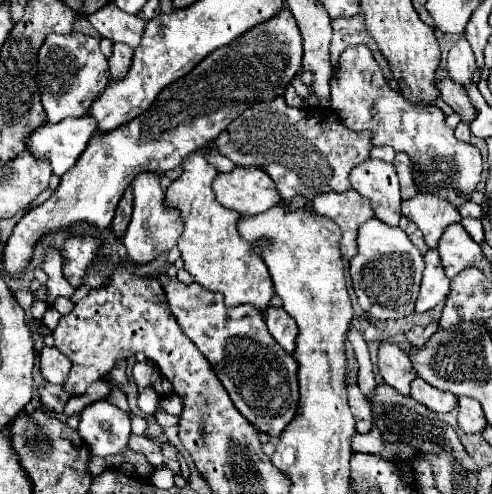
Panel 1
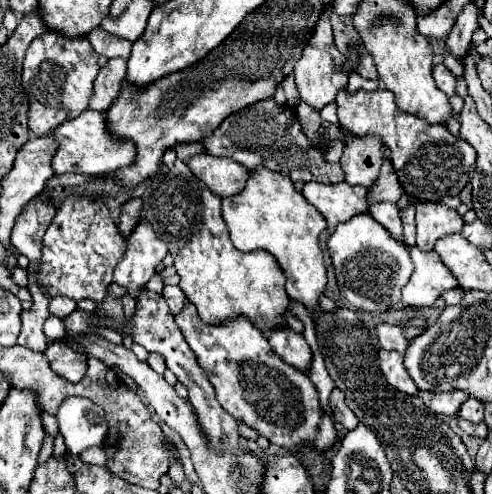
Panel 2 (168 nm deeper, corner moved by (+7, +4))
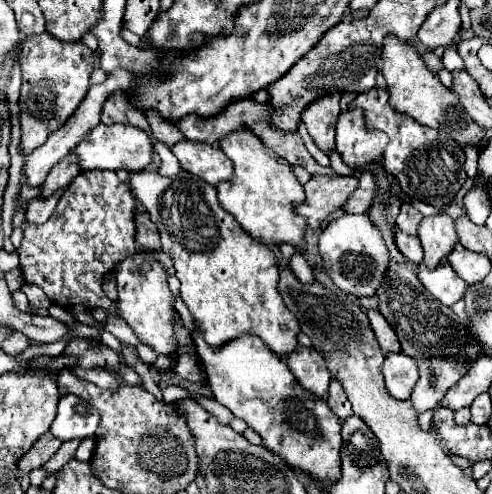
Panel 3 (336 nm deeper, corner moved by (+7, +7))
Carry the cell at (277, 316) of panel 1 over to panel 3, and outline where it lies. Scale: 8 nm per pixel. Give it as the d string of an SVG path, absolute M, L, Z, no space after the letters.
M304 347L300 351L292 351L286 359L286 365L290 367L292 375L296 377L296 381L310 391L316 397L324 397L330 385L330 371L326 367L324 357L314 351L312 347Z

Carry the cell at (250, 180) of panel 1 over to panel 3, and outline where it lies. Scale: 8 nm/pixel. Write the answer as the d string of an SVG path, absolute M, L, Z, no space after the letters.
M184 139L172 145L170 151L176 155L184 171L194 173L210 185L218 185L220 181L232 177L232 163L220 149L212 145L200 145L196 141Z

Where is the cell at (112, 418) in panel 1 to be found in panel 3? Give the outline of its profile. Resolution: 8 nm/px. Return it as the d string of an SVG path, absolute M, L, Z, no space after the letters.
M62 395L58 401L58 413L52 423L52 433L62 439L86 439L92 437L98 427L98 411L78 395Z

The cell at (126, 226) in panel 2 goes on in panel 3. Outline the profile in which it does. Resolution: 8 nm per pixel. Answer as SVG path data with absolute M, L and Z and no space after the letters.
M138 213L136 215L136 243L142 245L148 251L160 251L160 233L156 225L150 221L148 213Z

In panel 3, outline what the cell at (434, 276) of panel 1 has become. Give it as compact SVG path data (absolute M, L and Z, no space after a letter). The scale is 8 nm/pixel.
M420 263L418 279L422 285L442 303L442 305L454 305L460 301L468 289L468 283L456 275L456 271L450 267L450 263L442 263L438 269L430 271Z

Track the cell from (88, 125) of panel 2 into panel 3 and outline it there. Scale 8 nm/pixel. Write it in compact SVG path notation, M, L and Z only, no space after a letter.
M98 125L96 129L92 129L92 133L88 133L88 137L84 137L84 141L74 149L74 153L80 157L80 165L82 169L126 169L130 173L142 171L154 155L152 149L152 141L146 135L146 131L136 129L132 125Z

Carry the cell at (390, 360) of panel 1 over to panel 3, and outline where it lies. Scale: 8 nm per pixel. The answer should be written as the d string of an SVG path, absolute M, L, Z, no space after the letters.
M390 353L384 359L382 375L386 381L388 393L394 399L404 401L410 397L412 387L418 381L418 367L412 357L406 357L404 353Z

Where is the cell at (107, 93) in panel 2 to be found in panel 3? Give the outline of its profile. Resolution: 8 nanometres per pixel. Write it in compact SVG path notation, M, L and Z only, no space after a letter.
M116 93L112 99L108 99L104 103L104 109L102 109L102 119L100 119L104 125L112 125L112 123L126 123L126 125L134 125L134 127L140 127L144 129L148 135L152 144L157 143L157 139L154 137L150 127L148 127L148 121L144 117L144 113L140 109L136 109L136 105L128 105L128 99L122 97L122 93Z

